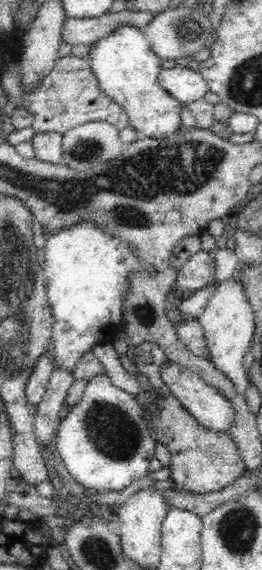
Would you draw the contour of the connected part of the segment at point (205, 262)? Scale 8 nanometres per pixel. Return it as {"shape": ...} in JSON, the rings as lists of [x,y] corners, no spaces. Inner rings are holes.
{"shape":[[[200,250],[177,270],[175,287],[191,292],[200,291],[214,281],[212,253]]]}

